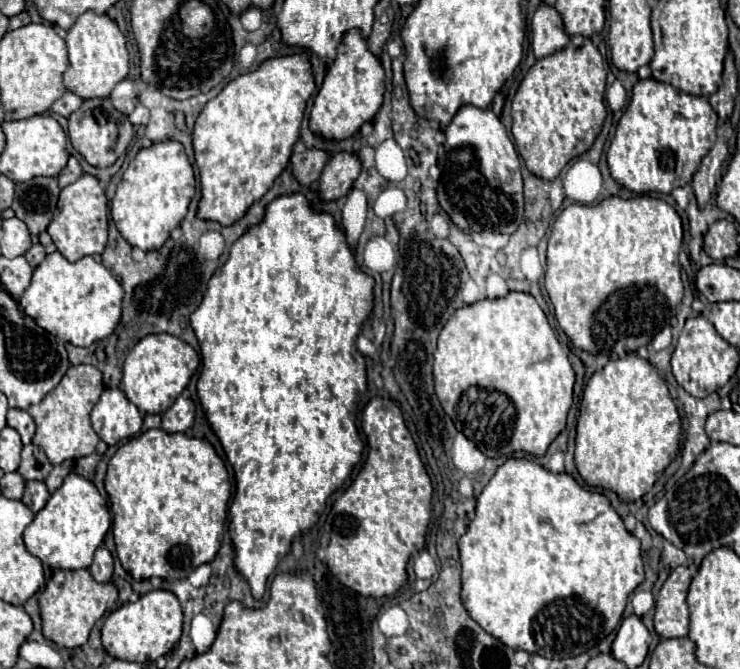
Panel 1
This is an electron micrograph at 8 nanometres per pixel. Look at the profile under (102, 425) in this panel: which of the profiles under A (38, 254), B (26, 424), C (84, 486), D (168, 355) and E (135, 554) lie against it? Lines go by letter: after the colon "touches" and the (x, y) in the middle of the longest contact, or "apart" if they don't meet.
A: apart
B: apart
C: apart
D: touches (131, 401)
E: touches (131, 436)

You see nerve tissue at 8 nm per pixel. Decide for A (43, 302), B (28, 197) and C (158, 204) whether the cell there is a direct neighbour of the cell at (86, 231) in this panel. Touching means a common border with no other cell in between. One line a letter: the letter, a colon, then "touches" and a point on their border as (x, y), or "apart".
A: touches (77, 259)
B: touches (54, 210)
C: touches (108, 205)

